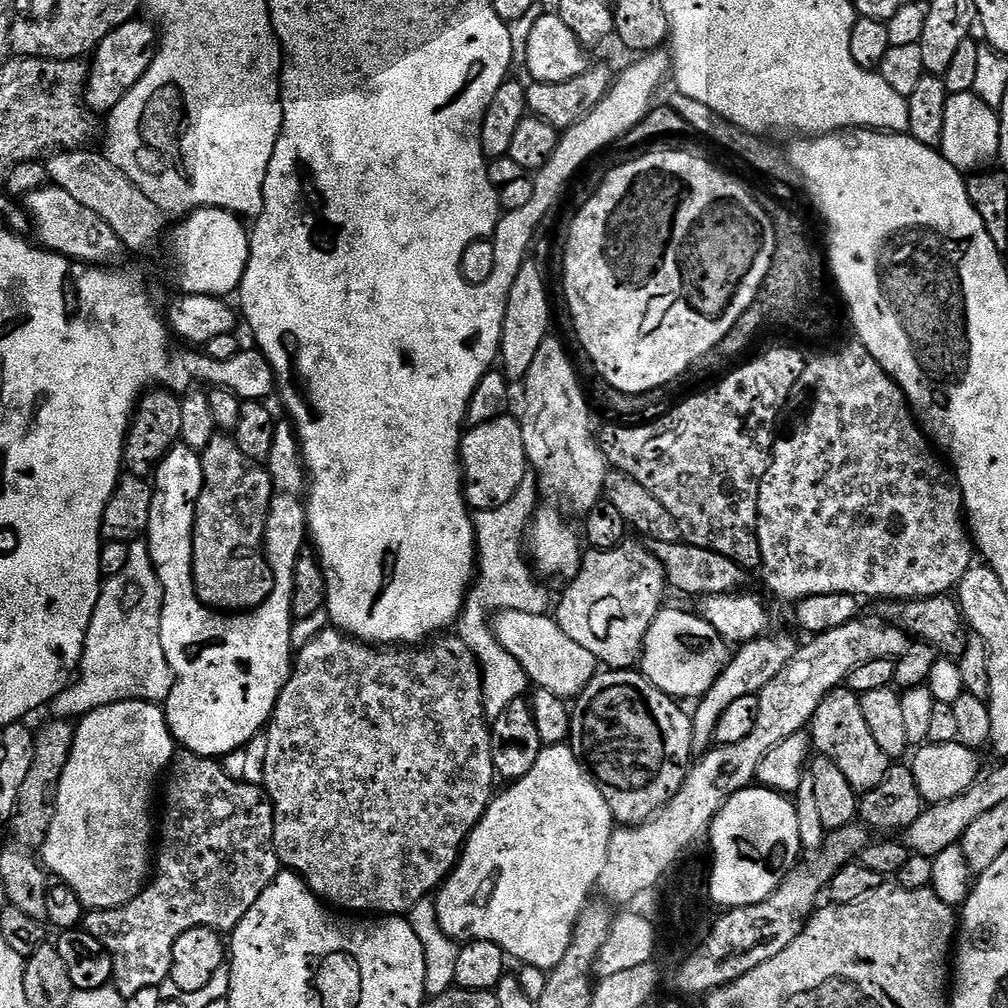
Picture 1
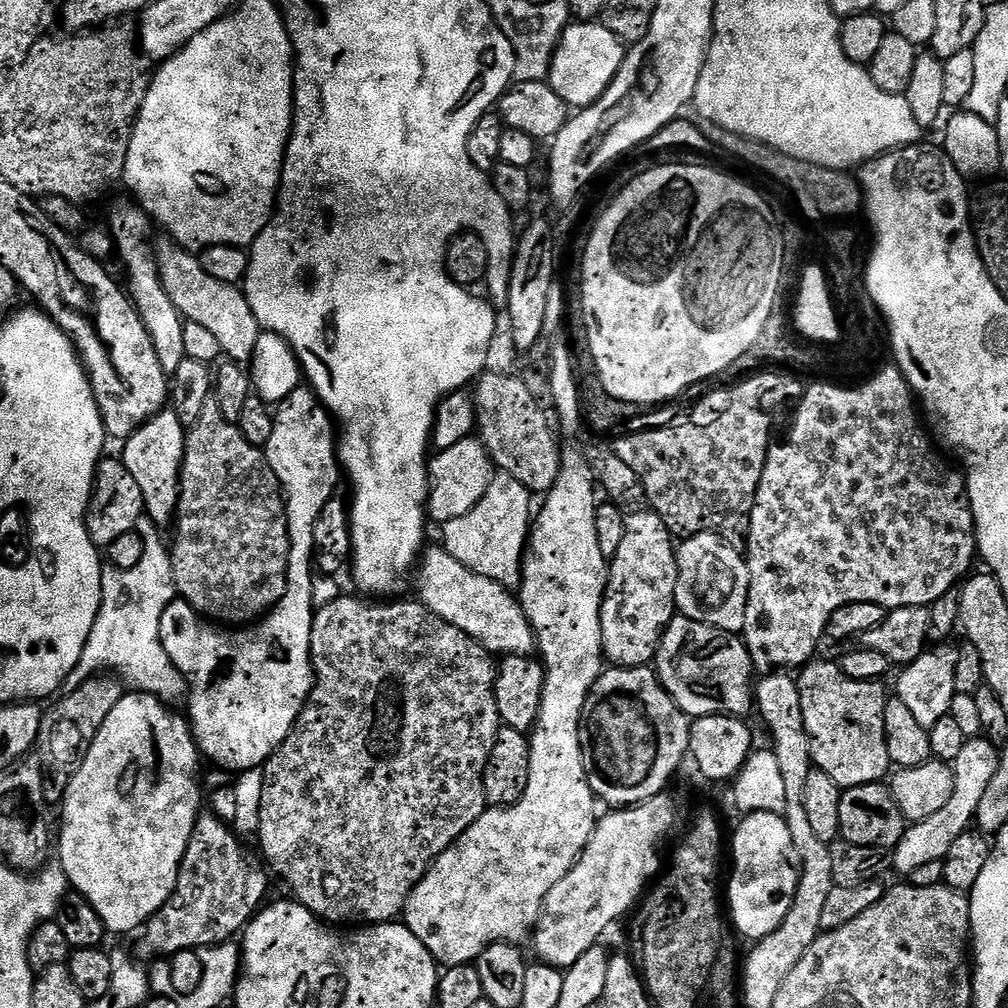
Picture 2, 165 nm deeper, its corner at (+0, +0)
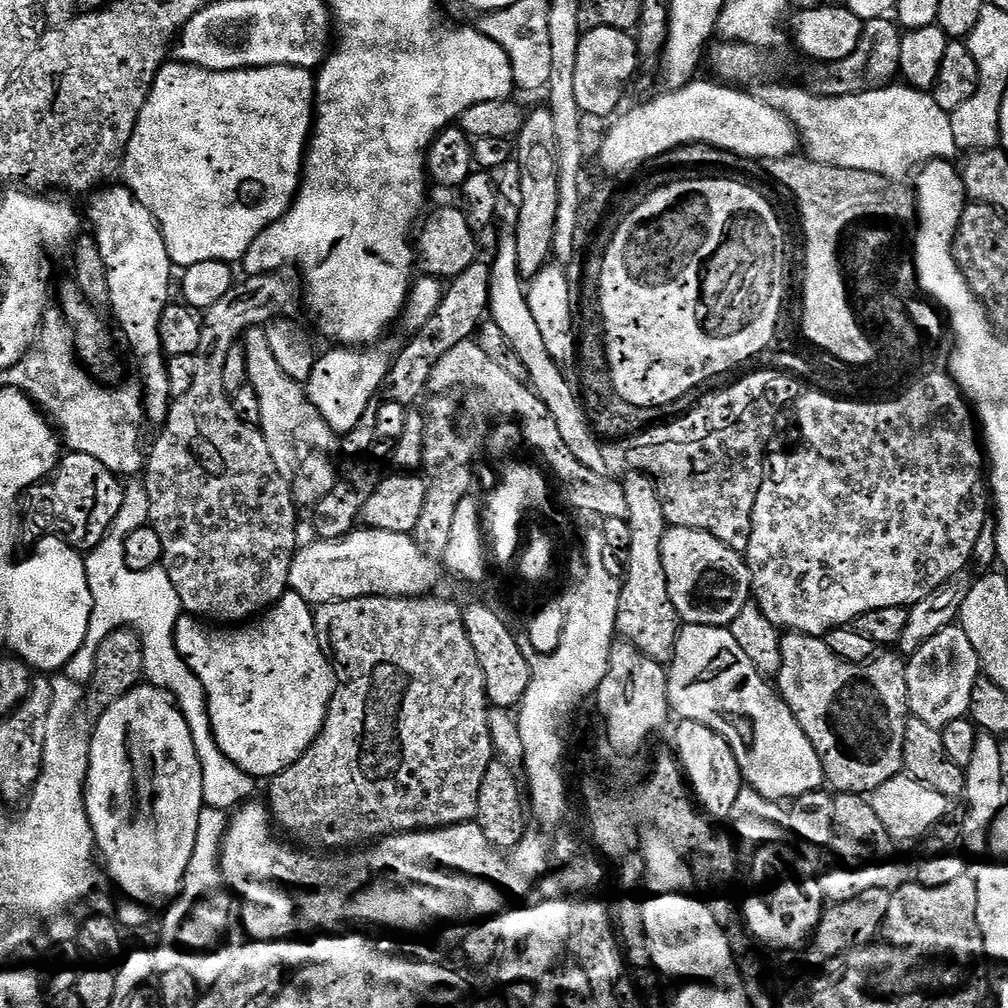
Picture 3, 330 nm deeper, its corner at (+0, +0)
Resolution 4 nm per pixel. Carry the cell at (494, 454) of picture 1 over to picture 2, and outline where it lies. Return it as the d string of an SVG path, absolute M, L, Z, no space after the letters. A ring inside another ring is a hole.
M467 438L454 446L441 448L435 453L432 465L427 465L426 475L430 487L426 495L426 508L437 522L466 514L484 496L494 475L494 465L488 451L479 439Z

